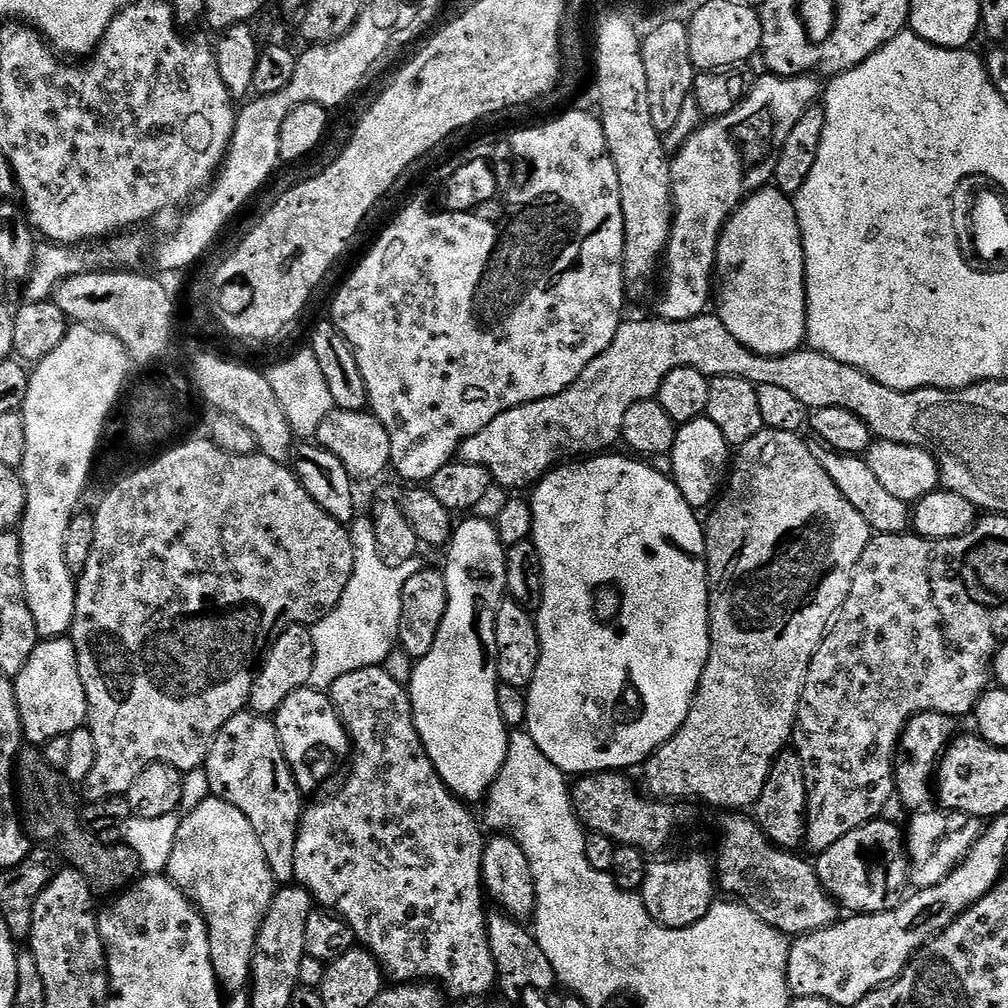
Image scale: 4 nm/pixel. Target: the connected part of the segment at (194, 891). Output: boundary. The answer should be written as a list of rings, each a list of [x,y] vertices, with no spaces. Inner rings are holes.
[[[210,795],[181,819],[166,875],[203,913],[221,985],[229,993],[247,989],[252,978],[256,939],[278,887],[266,850],[262,850],[262,842],[258,842],[258,834],[250,826],[250,818],[238,806]]]

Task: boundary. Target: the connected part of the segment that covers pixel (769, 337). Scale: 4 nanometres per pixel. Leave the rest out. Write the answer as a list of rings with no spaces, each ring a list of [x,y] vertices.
[[[765,186],[757,188],[742,203],[736,207],[736,213],[726,222],[718,242],[716,255],[716,271],[714,273],[718,283],[714,288],[714,312],[720,321],[742,342],[744,346],[762,354],[763,356],[785,356],[791,352],[801,351],[808,339],[808,315],[806,314],[806,282],[804,281],[804,242],[800,233],[800,223],[796,217],[796,206],[793,197],[787,196],[780,188]]]

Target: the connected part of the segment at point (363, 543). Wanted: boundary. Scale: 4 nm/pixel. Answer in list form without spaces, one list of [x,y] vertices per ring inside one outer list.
[[[353,519],[350,524],[352,545],[356,551],[356,561],[350,582],[346,582],[346,590],[340,601],[321,620],[317,620],[312,628],[314,674],[312,675],[311,687],[321,690],[331,689],[332,684],[338,682],[338,678],[342,678],[342,674],[350,674],[354,670],[362,670],[363,668],[381,667],[385,663],[384,659],[392,651],[397,651],[400,639],[400,619],[402,618],[402,590],[409,578],[418,574],[422,567],[421,561],[418,562],[419,559],[413,558],[393,563],[393,568],[387,568],[380,561],[382,551],[376,543],[375,530],[371,519],[360,519]]]

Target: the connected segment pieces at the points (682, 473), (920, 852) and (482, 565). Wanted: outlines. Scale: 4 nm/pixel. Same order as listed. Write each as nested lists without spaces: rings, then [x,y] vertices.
[[[710,419],[691,420],[689,424],[677,427],[676,441],[670,453],[672,462],[670,476],[675,480],[682,498],[686,498],[691,508],[703,510],[706,507],[707,509],[721,495],[730,475],[728,452],[730,446],[722,430]]]
[[[932,811],[917,812],[911,817],[908,828],[906,824],[906,843],[917,889],[945,880],[968,857],[968,851],[976,845],[982,831],[981,817],[968,816],[965,812]]]
[[[475,514],[469,515],[467,518],[455,525],[451,540],[446,545],[446,553],[448,552],[448,561],[442,564],[442,571],[446,578],[446,594],[448,595],[448,605],[446,606],[446,614],[442,618],[442,626],[438,626],[438,638],[434,638],[434,646],[430,646],[430,654],[426,654],[420,660],[415,661],[416,669],[412,672],[412,681],[407,681],[406,687],[408,697],[412,699],[412,717],[414,718],[414,726],[418,730],[418,736],[422,738],[422,742],[426,746],[426,752],[430,754],[430,760],[434,762],[434,768],[438,770],[438,774],[447,786],[456,796],[465,802],[473,802],[479,798],[487,797],[488,789],[491,788],[493,782],[498,778],[498,774],[502,770],[502,766],[506,762],[506,754],[508,753],[508,737],[510,729],[505,724],[502,714],[498,714],[498,677],[496,675],[496,659],[498,658],[498,642],[496,641],[496,615],[498,614],[498,606],[506,598],[506,589],[508,587],[508,579],[506,578],[506,562],[508,561],[508,553],[506,545],[500,540],[500,535],[493,521],[487,520],[482,516]]]

